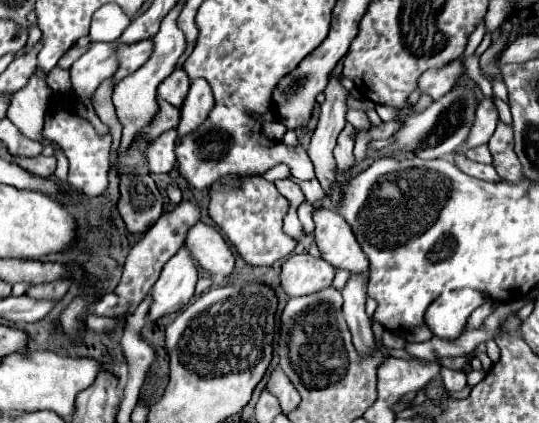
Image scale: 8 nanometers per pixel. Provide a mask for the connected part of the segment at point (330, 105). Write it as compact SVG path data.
M337 70L329 74L329 84L323 90L325 102L321 104L319 122L317 122L317 128L313 130L311 144L307 148L307 154L315 166L317 180L325 194L329 194L333 184L337 182L333 148L337 144L339 132L345 126L345 114L347 114L349 92L343 88L341 78L343 74L337 74Z

